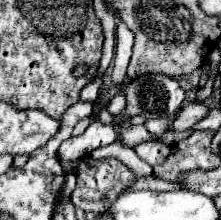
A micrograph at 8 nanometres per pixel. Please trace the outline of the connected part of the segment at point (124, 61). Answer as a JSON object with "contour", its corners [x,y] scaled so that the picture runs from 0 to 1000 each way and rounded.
{"contour":[[[534,82],[534,109],[525,109],[525,255],[516,255],[516,327],[507,327],[525,391],[561,382],[561,364],[570,364],[570,300],[579,300],[579,273],[597,245],[597,200],[606,200],[597,145]]]}

